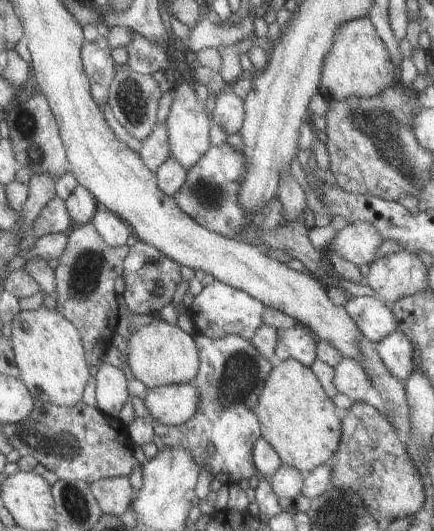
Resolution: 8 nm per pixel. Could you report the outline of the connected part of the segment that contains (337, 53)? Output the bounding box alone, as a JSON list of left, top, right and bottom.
[318,17,394,101]

